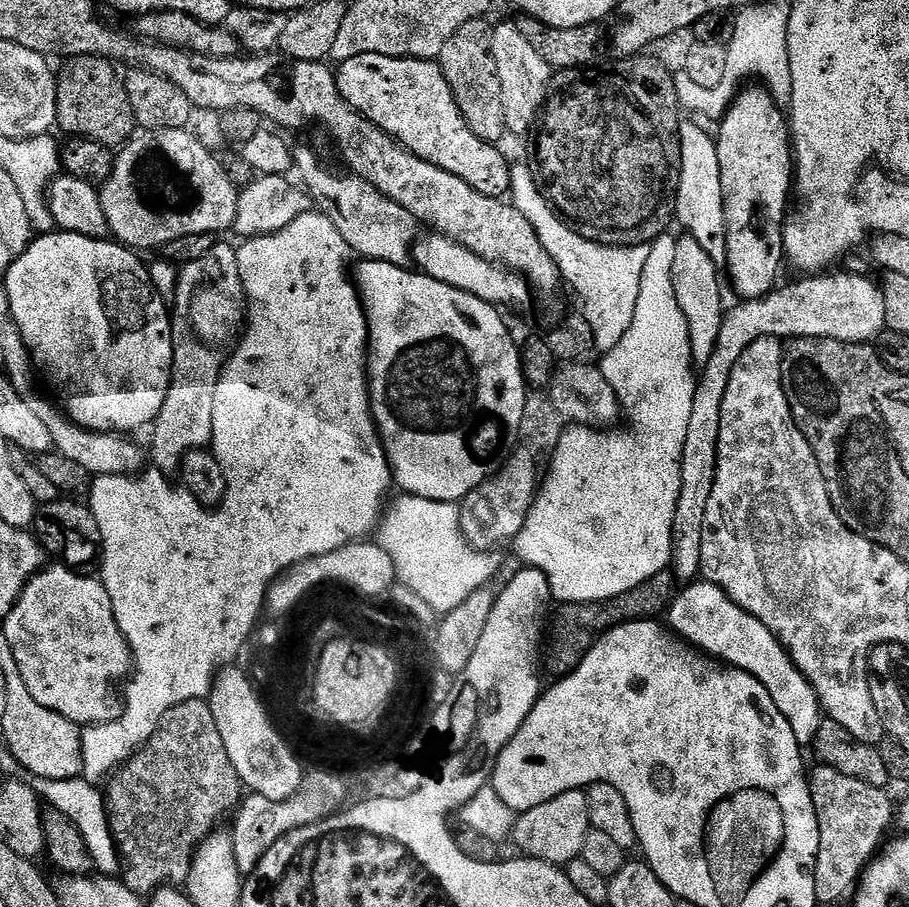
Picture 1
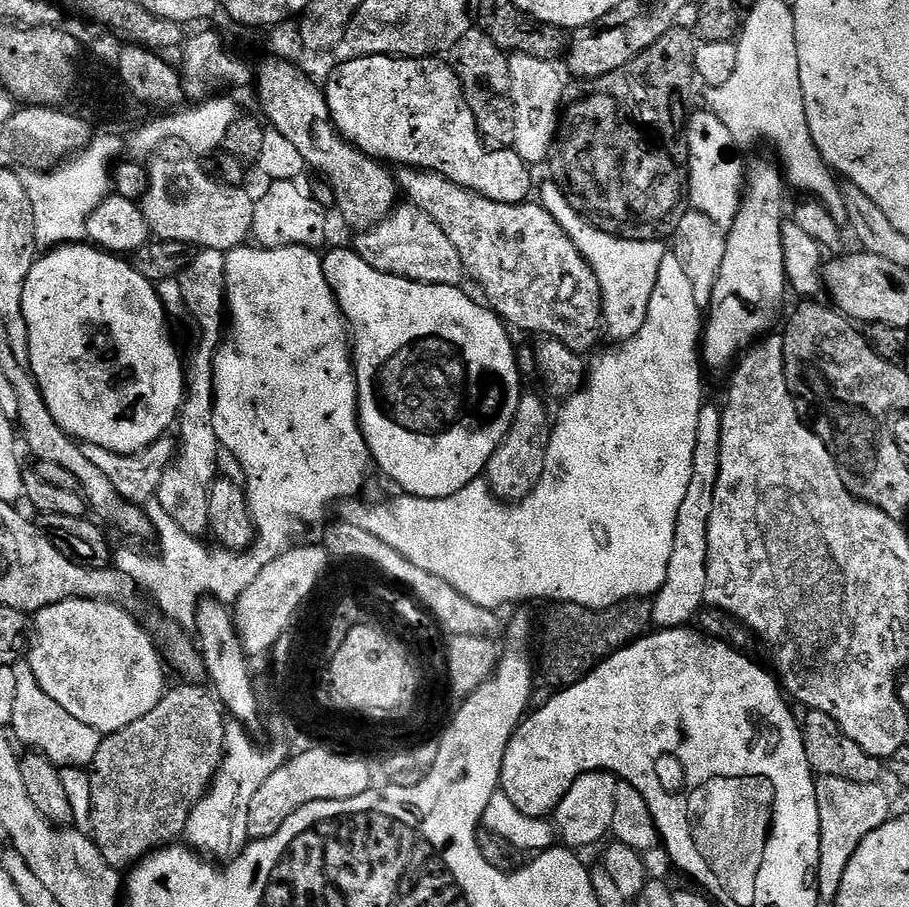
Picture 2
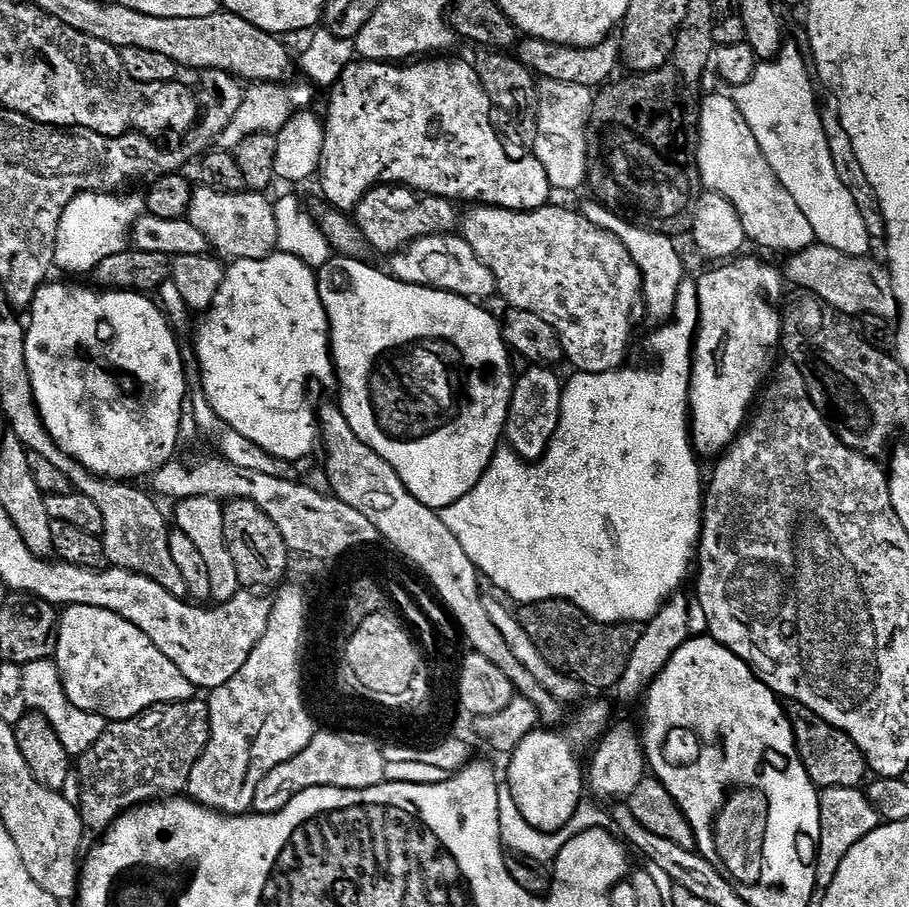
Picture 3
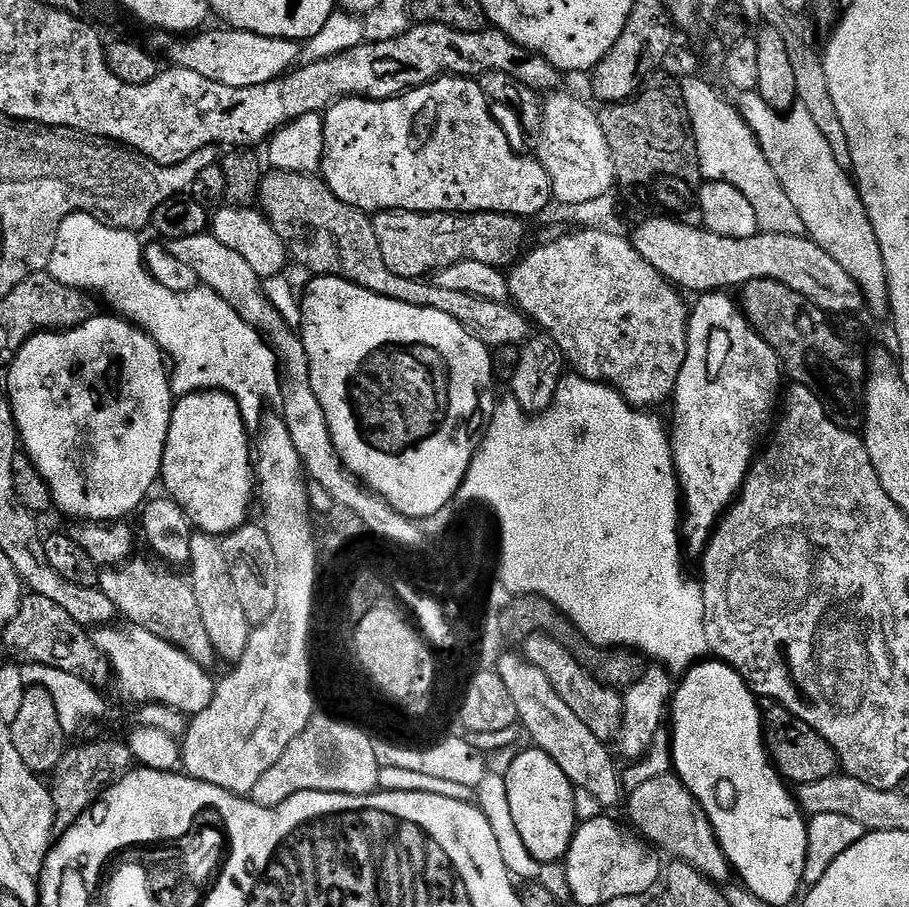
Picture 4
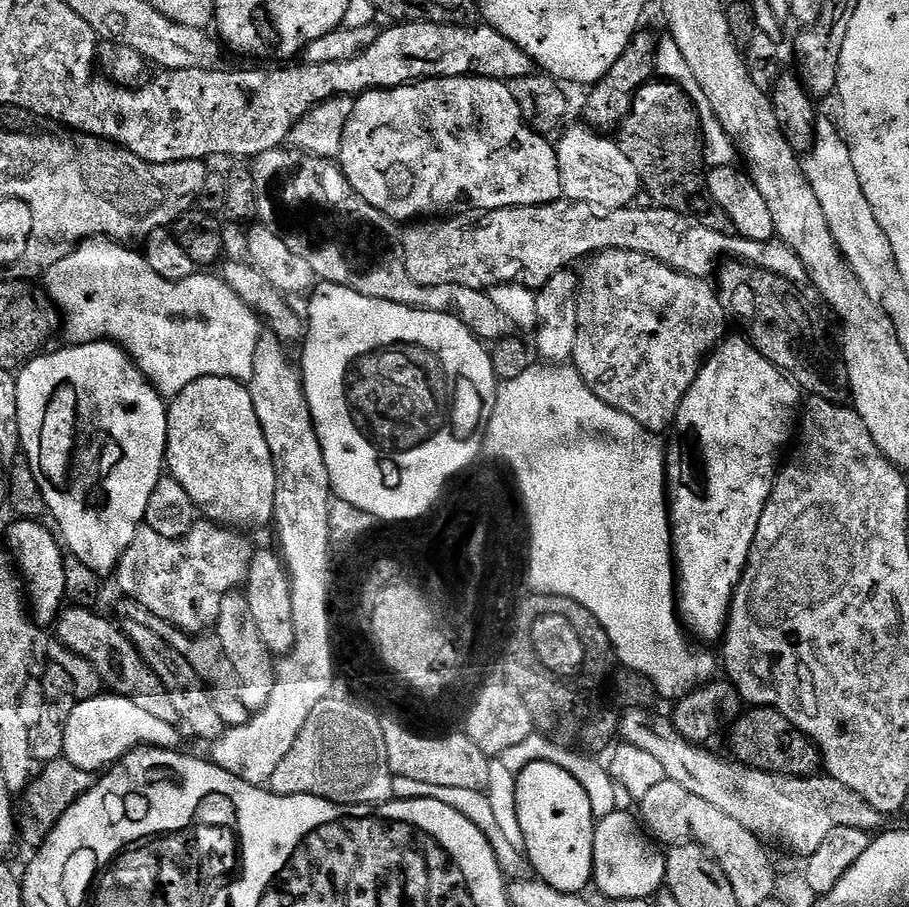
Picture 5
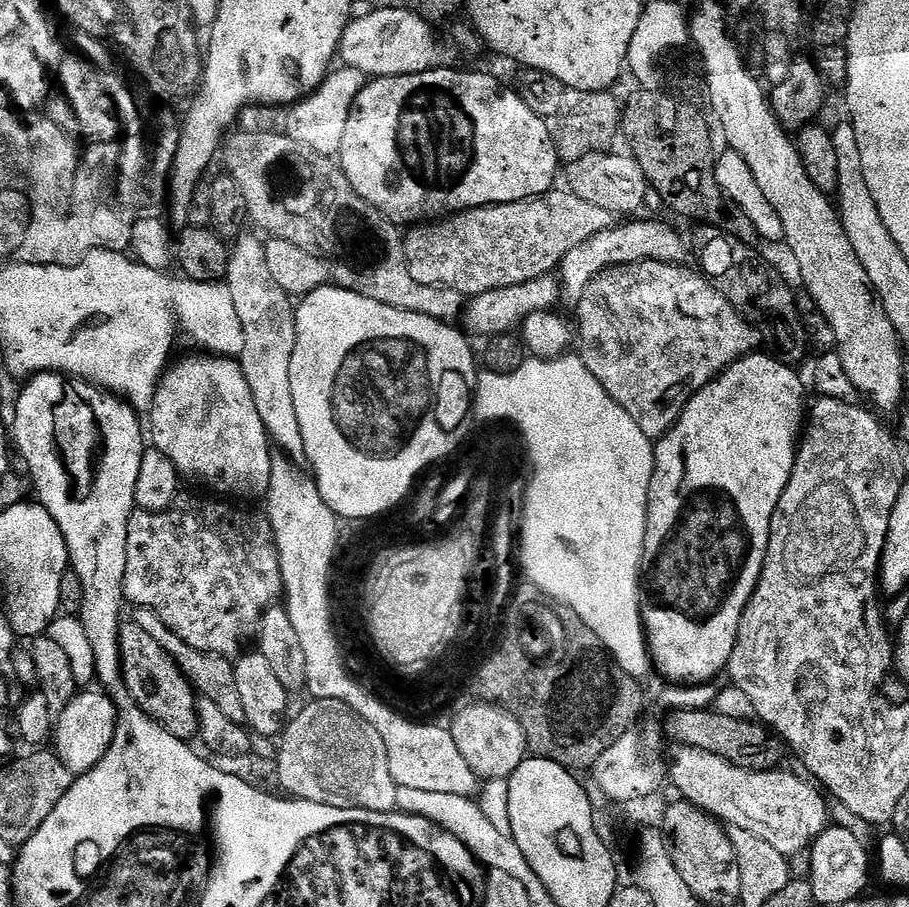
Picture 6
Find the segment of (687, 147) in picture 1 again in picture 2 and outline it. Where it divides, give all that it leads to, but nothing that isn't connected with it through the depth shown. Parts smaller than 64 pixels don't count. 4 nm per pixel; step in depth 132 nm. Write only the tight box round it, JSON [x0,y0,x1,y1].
[686,110,745,230]

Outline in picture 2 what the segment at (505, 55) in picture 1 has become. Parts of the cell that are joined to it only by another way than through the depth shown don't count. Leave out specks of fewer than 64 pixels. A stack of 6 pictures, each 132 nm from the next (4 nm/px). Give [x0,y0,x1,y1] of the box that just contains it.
[508,52,565,166]

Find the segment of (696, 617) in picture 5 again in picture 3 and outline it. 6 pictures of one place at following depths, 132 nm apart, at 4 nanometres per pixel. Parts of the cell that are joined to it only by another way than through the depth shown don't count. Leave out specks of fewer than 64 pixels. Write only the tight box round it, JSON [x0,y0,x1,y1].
[688,259,782,457]

